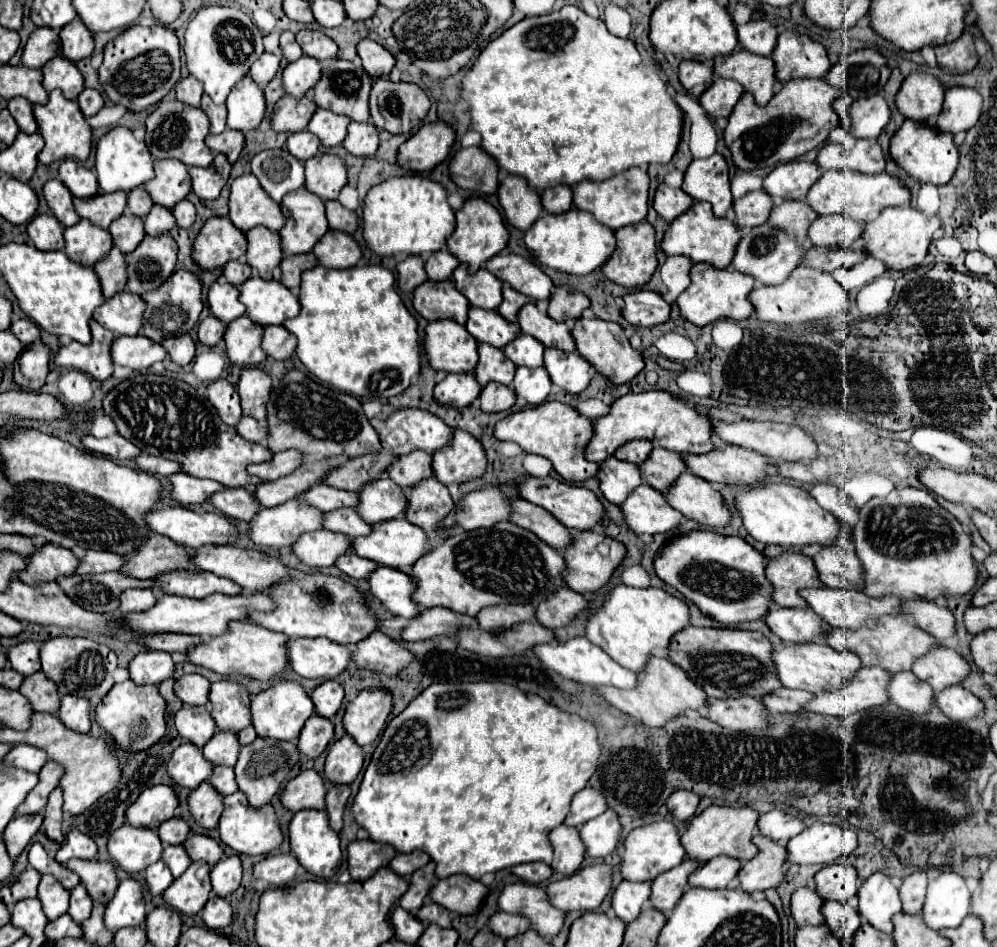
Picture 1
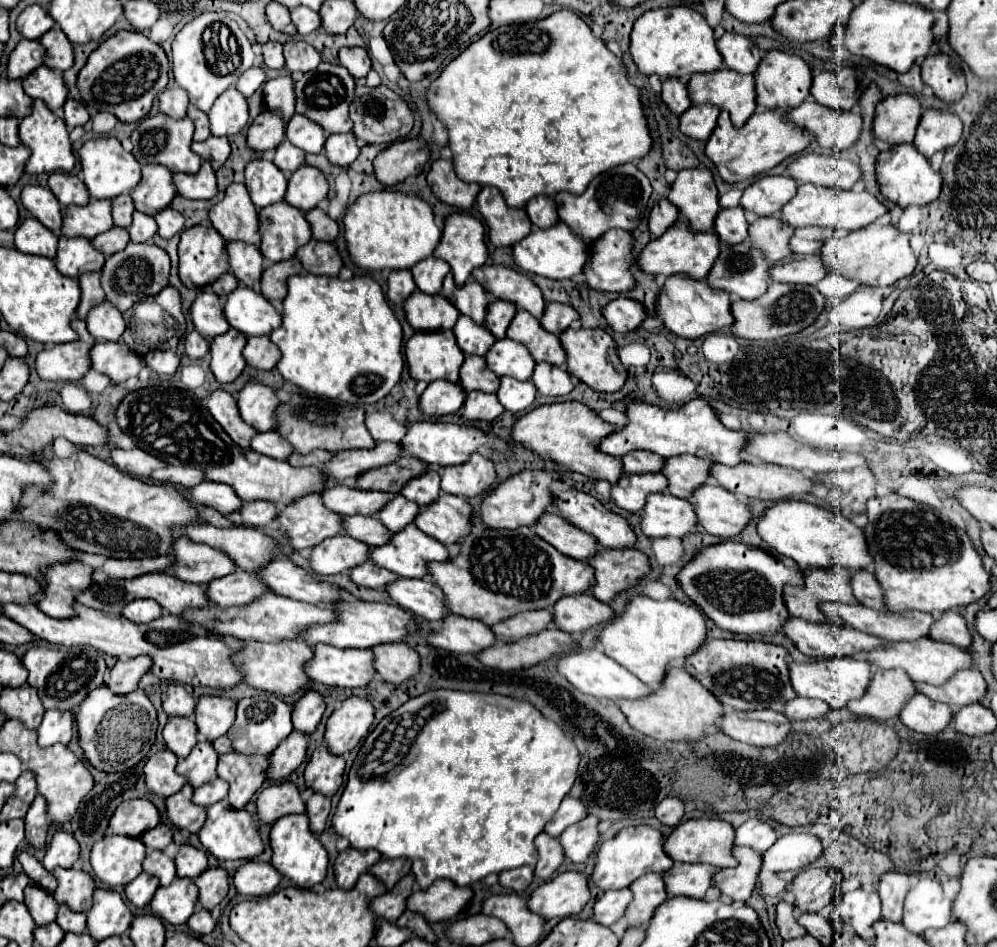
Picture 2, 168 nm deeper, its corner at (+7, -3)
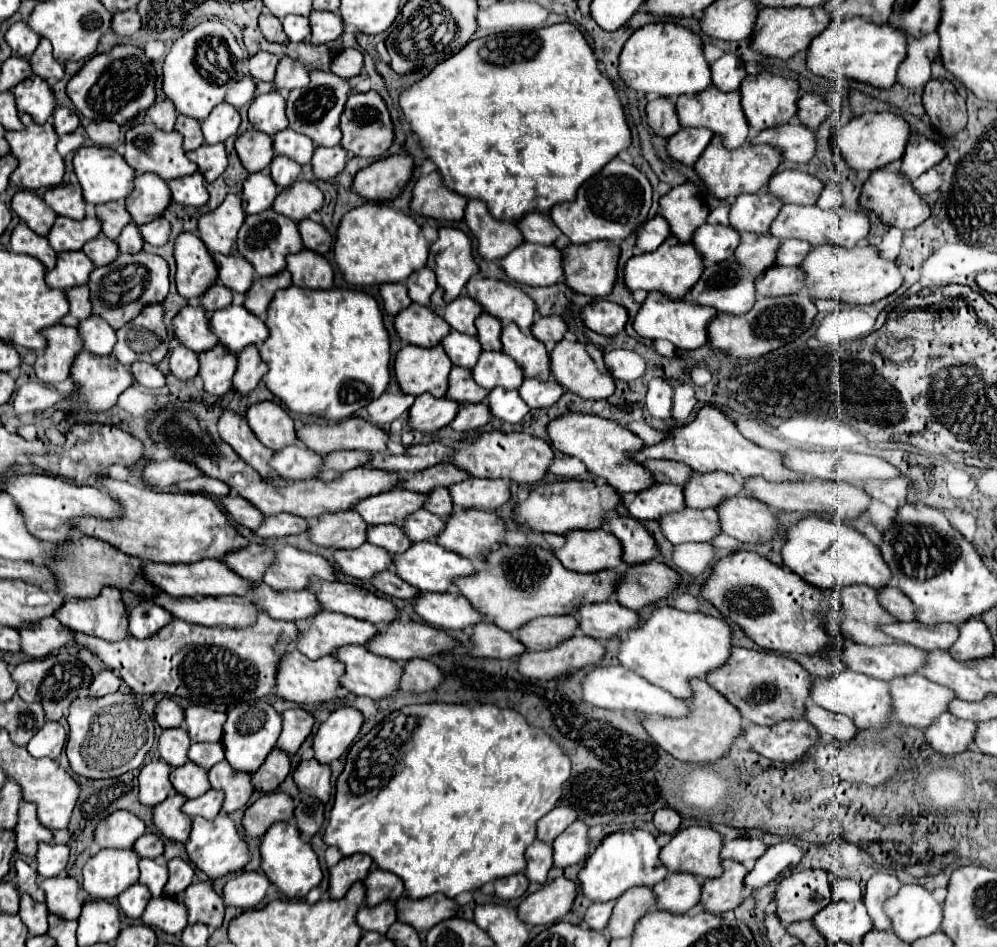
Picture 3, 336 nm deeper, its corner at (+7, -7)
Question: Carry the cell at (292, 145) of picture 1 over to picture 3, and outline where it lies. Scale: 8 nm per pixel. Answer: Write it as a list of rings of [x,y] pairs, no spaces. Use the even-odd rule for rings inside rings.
[[[275,157],[269,165],[269,173],[271,173],[271,179],[277,187],[285,189],[289,185],[293,185],[293,181],[299,179],[299,173],[301,173],[301,167],[291,161],[289,157]]]

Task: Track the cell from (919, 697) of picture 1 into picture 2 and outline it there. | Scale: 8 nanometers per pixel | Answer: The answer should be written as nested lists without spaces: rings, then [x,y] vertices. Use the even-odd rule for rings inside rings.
[[[917,693],[905,703],[899,719],[917,733],[939,733],[951,723],[951,707]]]

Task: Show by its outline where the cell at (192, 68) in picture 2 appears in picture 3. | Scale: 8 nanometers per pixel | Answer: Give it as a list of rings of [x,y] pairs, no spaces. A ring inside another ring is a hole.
[[[205,21],[205,23],[197,25],[195,29],[187,31],[183,37],[179,37],[173,43],[173,47],[171,47],[171,51],[169,51],[167,59],[165,59],[165,65],[163,65],[163,83],[161,83],[161,89],[163,89],[165,97],[175,105],[177,113],[185,115],[185,117],[193,117],[197,121],[205,119],[209,115],[209,111],[217,103],[223,101],[225,91],[237,79],[237,77],[225,77],[225,81],[223,81],[223,77],[221,77],[221,81],[215,83],[215,81],[201,75],[201,71],[197,69],[197,63],[195,63],[195,53],[197,53],[197,43],[201,39],[205,39],[205,37],[219,37],[225,43],[235,43],[229,29],[225,25],[221,25],[219,21]]]

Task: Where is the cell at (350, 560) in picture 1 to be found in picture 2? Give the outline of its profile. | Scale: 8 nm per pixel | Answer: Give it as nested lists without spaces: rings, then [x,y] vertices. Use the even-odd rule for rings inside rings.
[[[365,561],[365,565],[351,569],[349,575],[357,585],[363,585],[363,587],[369,587],[369,589],[383,589],[385,585],[389,585],[391,581],[397,579],[395,573],[389,573],[387,569],[375,565],[373,561]]]

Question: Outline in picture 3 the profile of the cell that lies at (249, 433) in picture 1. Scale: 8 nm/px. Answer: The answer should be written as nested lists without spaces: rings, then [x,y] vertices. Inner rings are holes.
[[[293,445],[277,451],[271,459],[271,467],[283,479],[313,479],[319,477],[319,471],[323,469],[323,457],[305,445]]]

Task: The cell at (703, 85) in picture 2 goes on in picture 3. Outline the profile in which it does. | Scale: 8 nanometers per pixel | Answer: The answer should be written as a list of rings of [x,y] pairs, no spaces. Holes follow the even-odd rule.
[[[709,87],[703,93],[697,93],[693,97],[677,97],[675,109],[677,109],[679,123],[681,127],[705,127],[715,135],[719,135],[727,149],[737,149],[747,141],[747,133],[749,133],[749,125],[743,115],[739,97],[741,97],[739,91],[723,93],[717,87]]]

